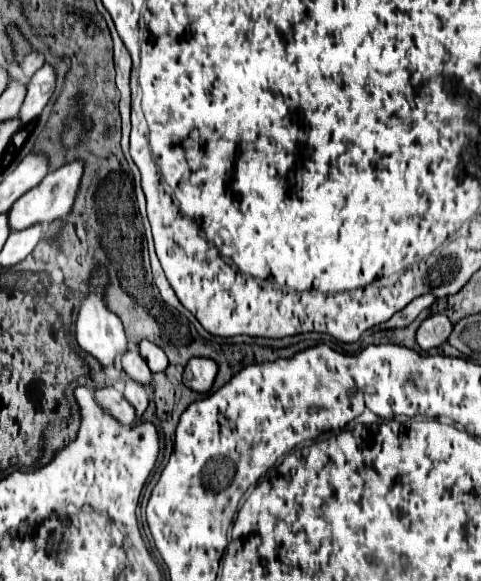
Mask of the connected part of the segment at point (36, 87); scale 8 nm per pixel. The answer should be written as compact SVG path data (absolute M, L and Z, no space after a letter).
M46 63L42 69L34 73L34 77L28 83L28 93L18 115L22 123L34 121L42 113L42 109L54 95L54 89L56 89L56 69L50 63Z

